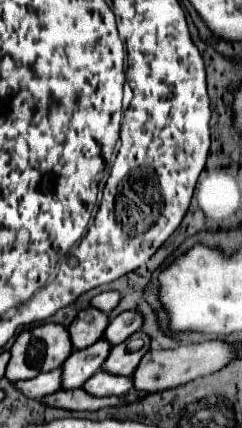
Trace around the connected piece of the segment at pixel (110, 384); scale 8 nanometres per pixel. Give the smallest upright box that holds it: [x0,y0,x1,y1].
[82,370,132,396]

